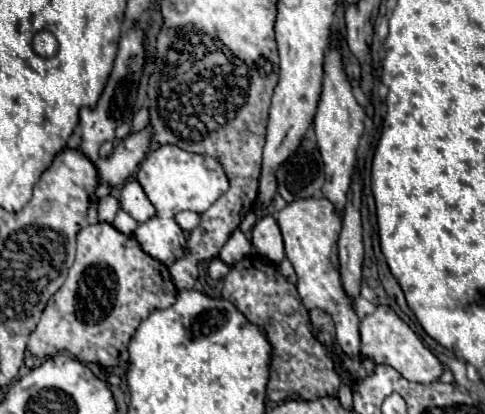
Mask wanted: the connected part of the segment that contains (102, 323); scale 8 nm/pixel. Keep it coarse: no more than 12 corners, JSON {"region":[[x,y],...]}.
{"region":[[110,223],[76,261],[28,351],[126,367],[128,343],[178,289]]}

